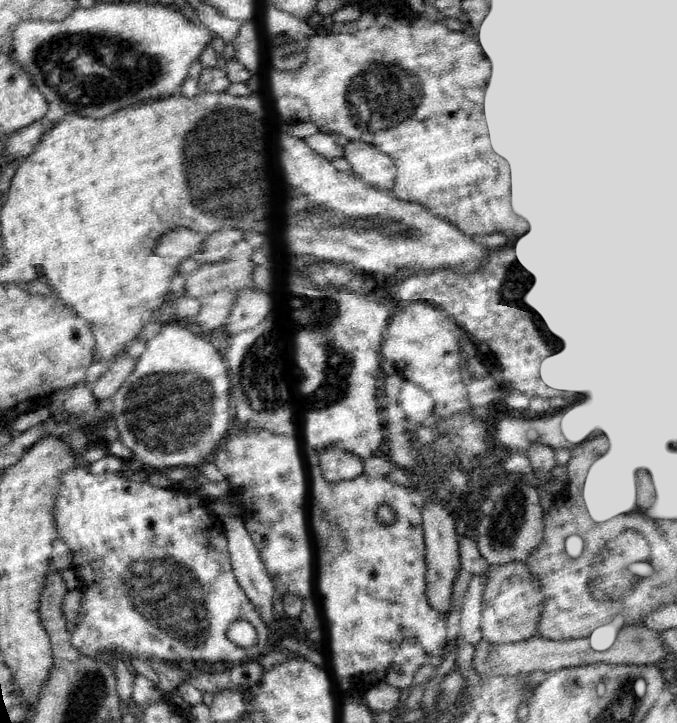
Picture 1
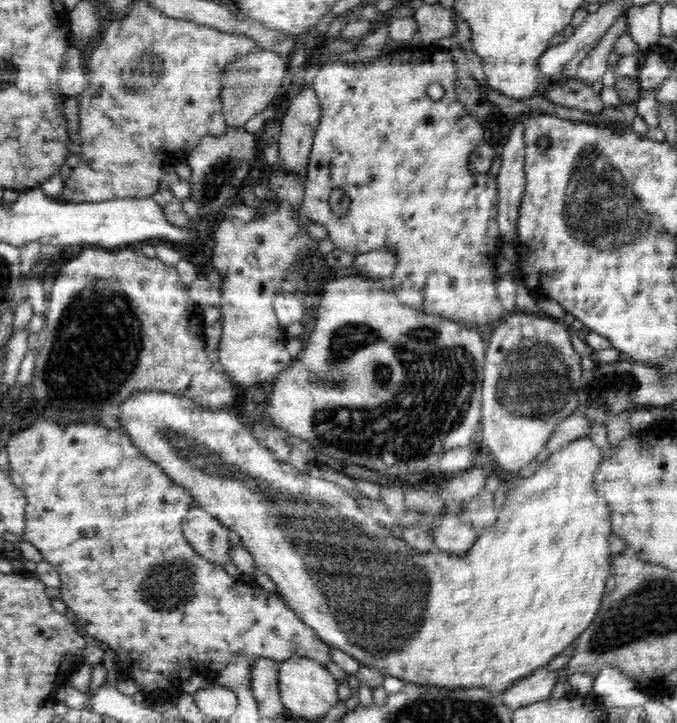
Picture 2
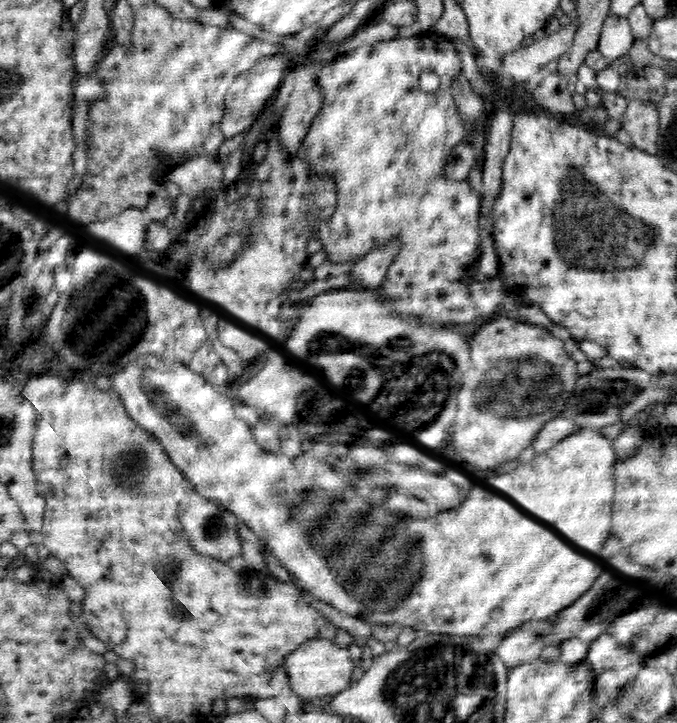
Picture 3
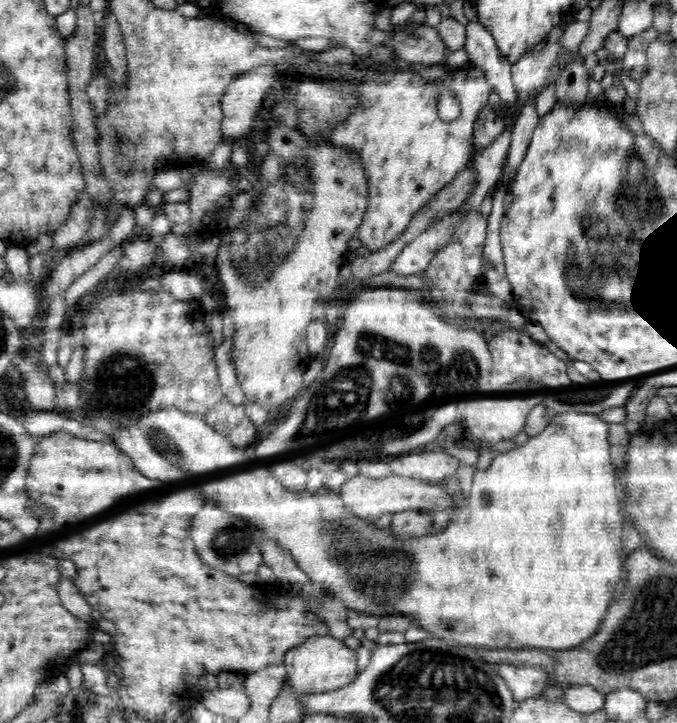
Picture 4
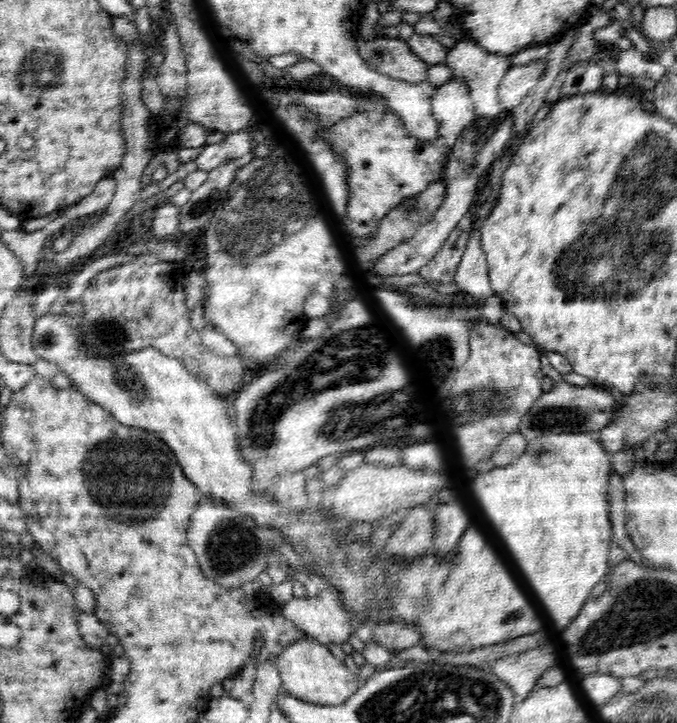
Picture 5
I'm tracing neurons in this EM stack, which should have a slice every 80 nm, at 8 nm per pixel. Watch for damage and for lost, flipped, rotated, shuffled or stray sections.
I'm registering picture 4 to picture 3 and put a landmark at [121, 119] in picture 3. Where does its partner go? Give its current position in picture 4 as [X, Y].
[115, 125]

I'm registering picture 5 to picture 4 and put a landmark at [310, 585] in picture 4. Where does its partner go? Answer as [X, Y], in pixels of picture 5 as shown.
[306, 590]

